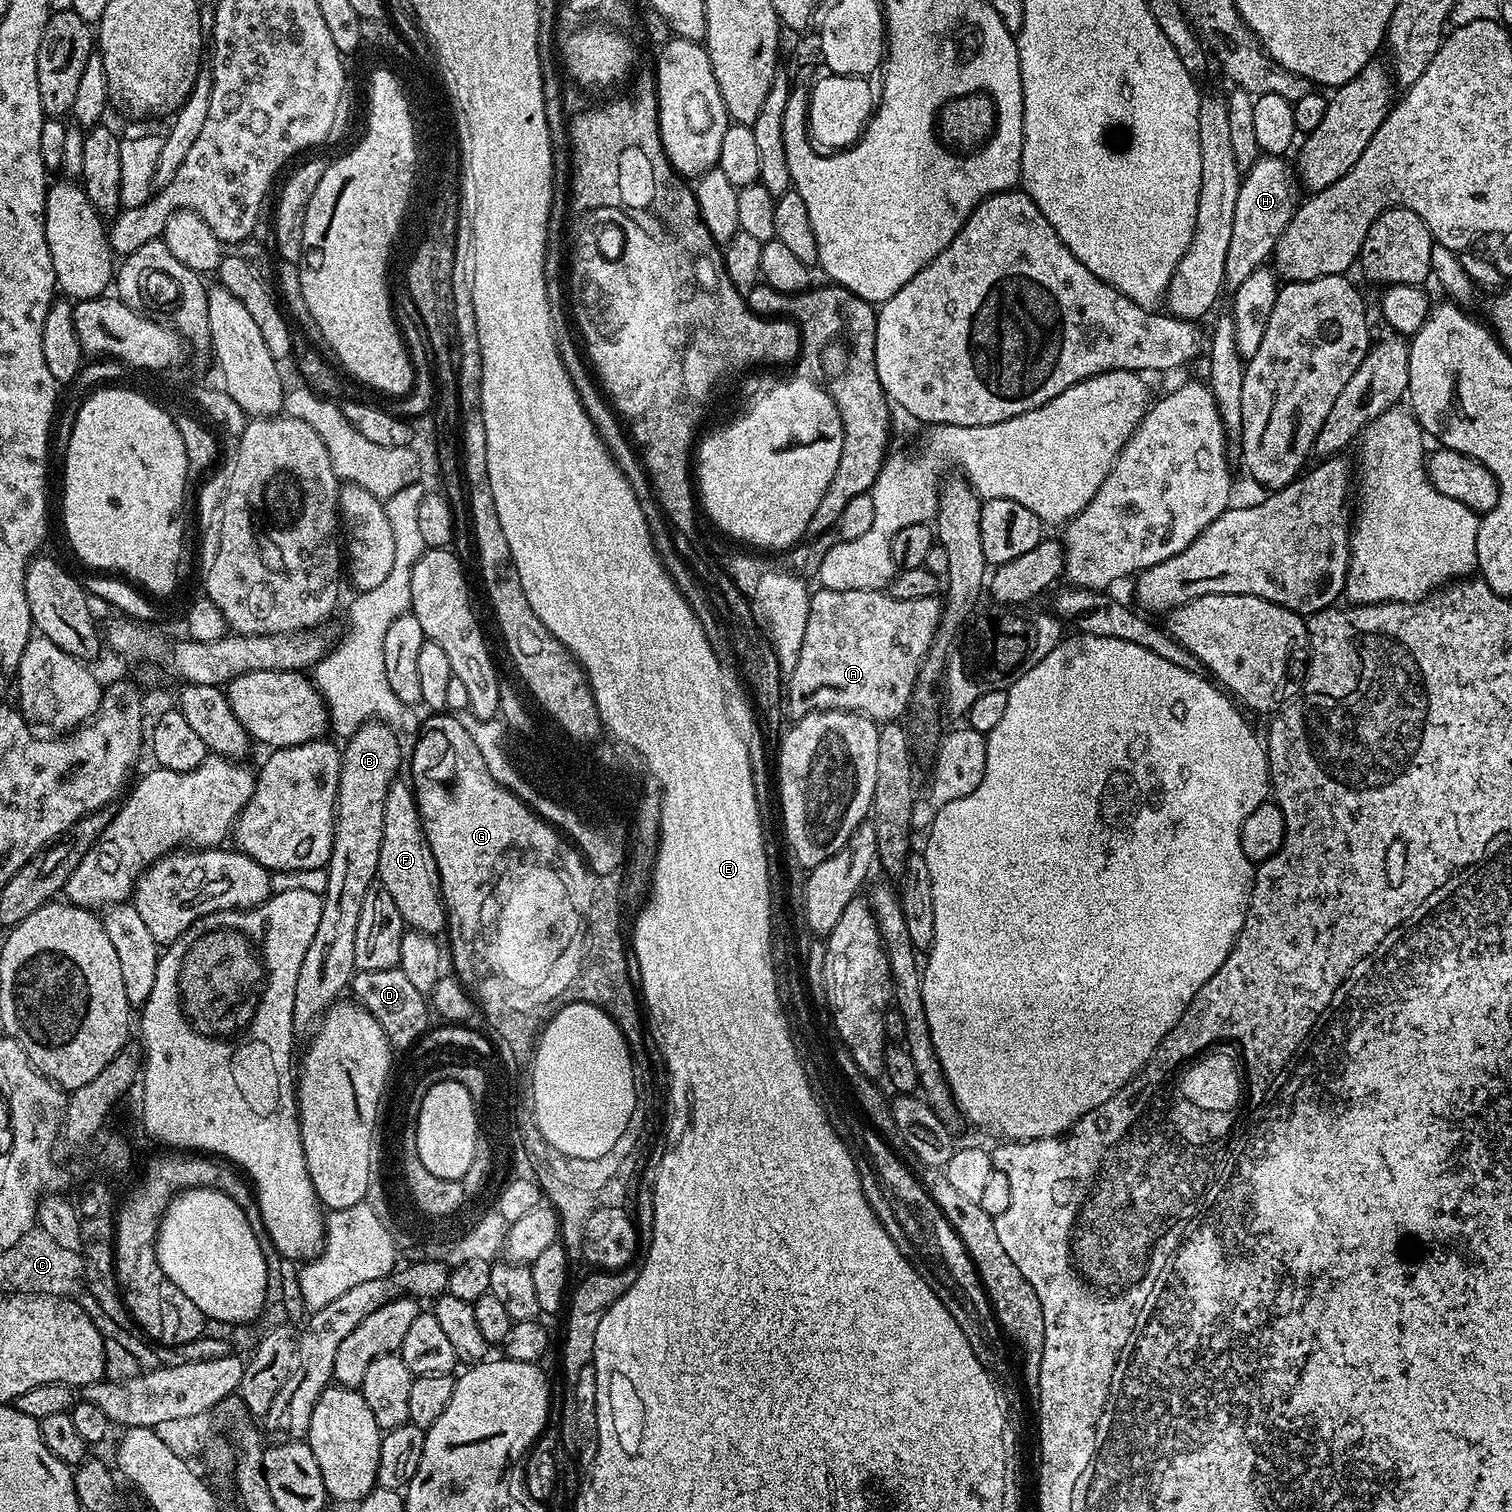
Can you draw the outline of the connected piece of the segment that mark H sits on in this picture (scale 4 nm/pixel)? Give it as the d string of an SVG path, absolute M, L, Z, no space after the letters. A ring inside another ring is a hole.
M1261 155L1243 173L1240 189L1238 190L1238 206L1234 206L1234 231L1230 233L1230 250L1226 250L1226 274L1224 275L1225 289L1234 290L1254 274L1256 268L1265 263L1264 260L1276 251L1276 243L1282 238L1290 218L1296 213L1298 199L1296 200L1296 188L1298 189L1298 176L1291 163L1287 159L1278 156Z

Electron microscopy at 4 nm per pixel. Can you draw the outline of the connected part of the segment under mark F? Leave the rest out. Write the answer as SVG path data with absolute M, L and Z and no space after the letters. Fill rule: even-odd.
M401 782L391 784L389 786L389 792L386 794L385 813L383 815L383 825L385 829L382 832L381 854L378 857L376 875L378 877L379 887L390 890L390 898L394 898L394 906L398 906L398 914L402 914L405 925L413 932L424 932L427 936L436 936L437 934L443 933L446 928L446 909L444 907L444 898L440 894L440 876L436 872L436 859L432 856L428 839L424 833L424 827L420 821L420 808L416 805L416 793L407 783L404 784L401 784Z

